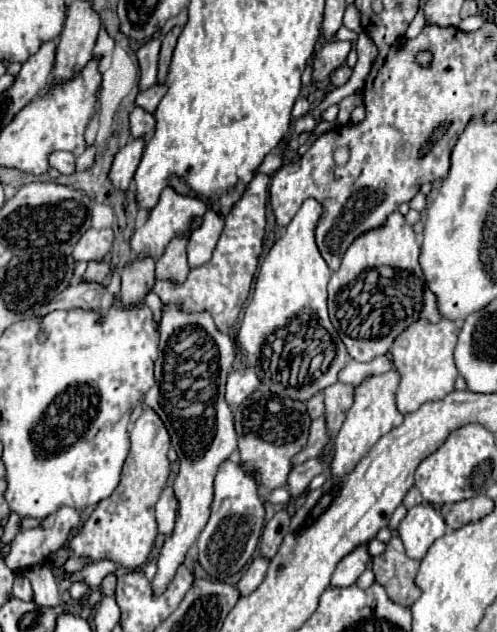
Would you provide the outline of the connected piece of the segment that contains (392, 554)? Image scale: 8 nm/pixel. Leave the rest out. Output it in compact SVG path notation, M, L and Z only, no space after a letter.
M392 537L386 551L372 559L376 583L380 583L388 591L390 599L402 607L410 607L420 597L420 589L414 583L418 567L420 561L406 555L398 537Z

